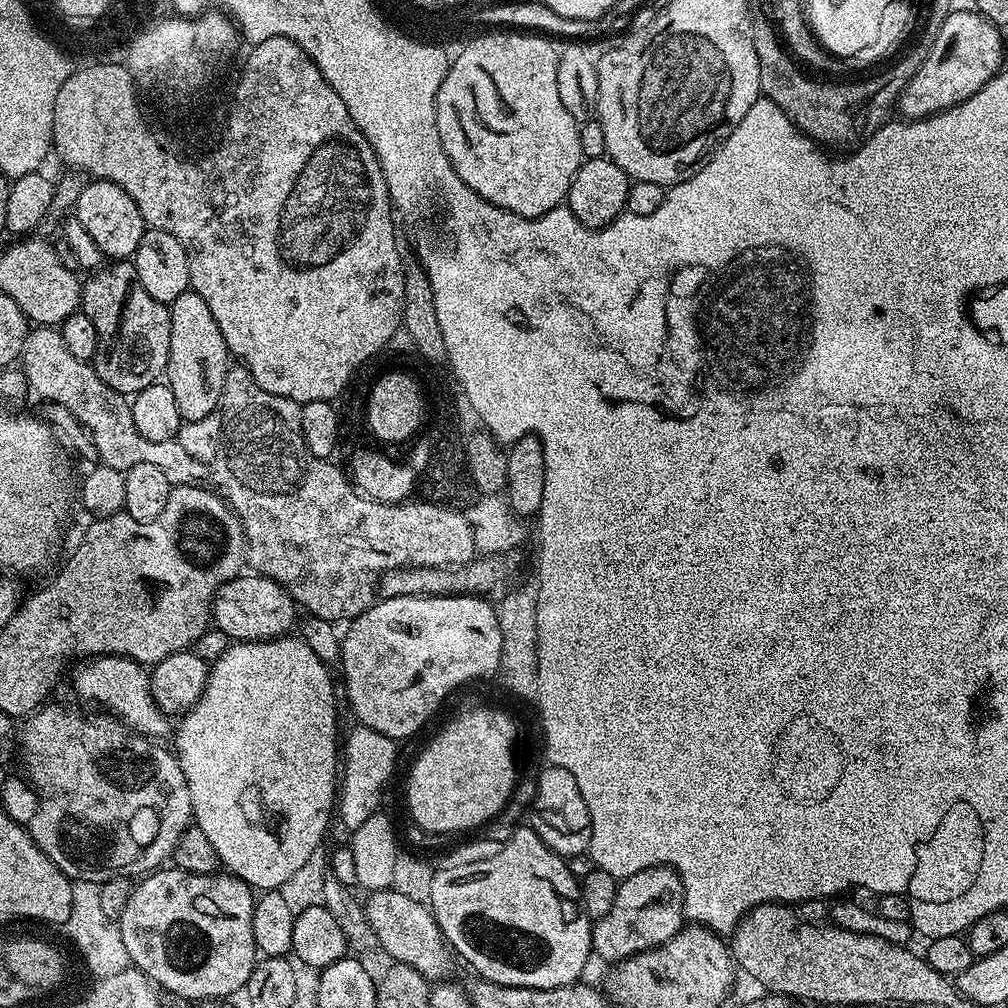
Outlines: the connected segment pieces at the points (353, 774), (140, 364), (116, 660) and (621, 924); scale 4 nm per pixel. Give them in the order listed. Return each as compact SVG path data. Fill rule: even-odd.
M358 724L352 729L346 746L342 748L342 773L338 790L338 818L348 828L356 831L367 818L381 809L380 802L395 768L397 743L376 730Z
M116 262L113 268L93 271L80 289L82 311L98 330L94 367L98 378L114 390L135 394L157 383L168 371L170 358L169 305L146 294L135 263Z
M106 656L77 668L80 669L72 684L82 699L89 700L92 706L119 718L122 723L143 736L164 738L160 736L167 734L170 720L154 702L154 694L150 690L151 675L145 665L125 656Z
M647 868L617 883L610 914L593 923L592 950L597 957L619 962L670 942L685 924L680 875L672 868Z

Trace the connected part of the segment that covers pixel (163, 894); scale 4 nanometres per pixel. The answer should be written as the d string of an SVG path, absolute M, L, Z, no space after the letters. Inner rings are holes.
M164 866L147 873L133 887L130 902L126 902L122 910L118 927L129 961L157 989L165 988L184 1000L216 1000L219 996L232 996L247 985L258 963L252 921L254 892L236 876L220 875L199 876L193 872L183 872L175 866Z

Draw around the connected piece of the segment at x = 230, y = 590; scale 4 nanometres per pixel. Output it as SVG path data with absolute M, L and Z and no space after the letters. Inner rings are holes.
M241 574L228 580L216 591L212 606L212 619L215 627L228 635L229 641L275 640L287 636L297 627L298 605L291 594L281 584L269 576Z

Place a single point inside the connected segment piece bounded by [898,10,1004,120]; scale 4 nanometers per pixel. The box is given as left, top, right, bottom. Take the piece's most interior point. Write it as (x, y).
(967, 52)

